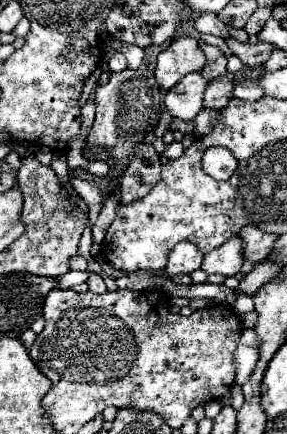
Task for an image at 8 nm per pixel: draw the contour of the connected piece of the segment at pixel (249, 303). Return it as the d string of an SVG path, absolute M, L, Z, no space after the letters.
M239 295L237 297L237 301L235 301L235 307L233 307L239 315L245 315L245 313L249 313L249 311L253 311L253 299L249 297L249 295Z

